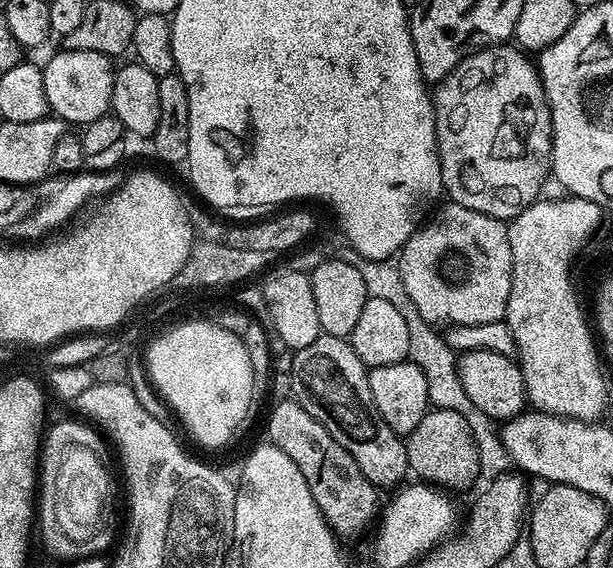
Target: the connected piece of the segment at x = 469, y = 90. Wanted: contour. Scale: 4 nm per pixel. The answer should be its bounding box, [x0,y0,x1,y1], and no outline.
[432,44,553,220]

